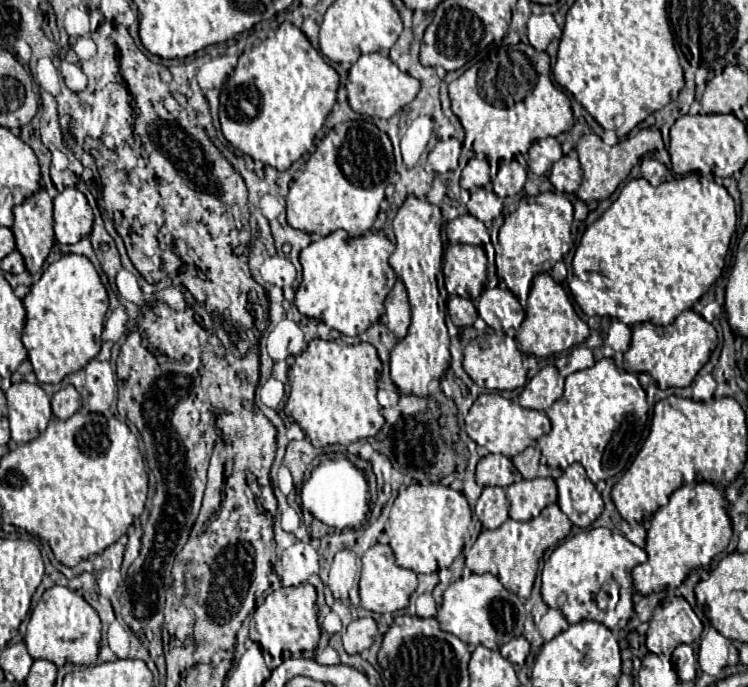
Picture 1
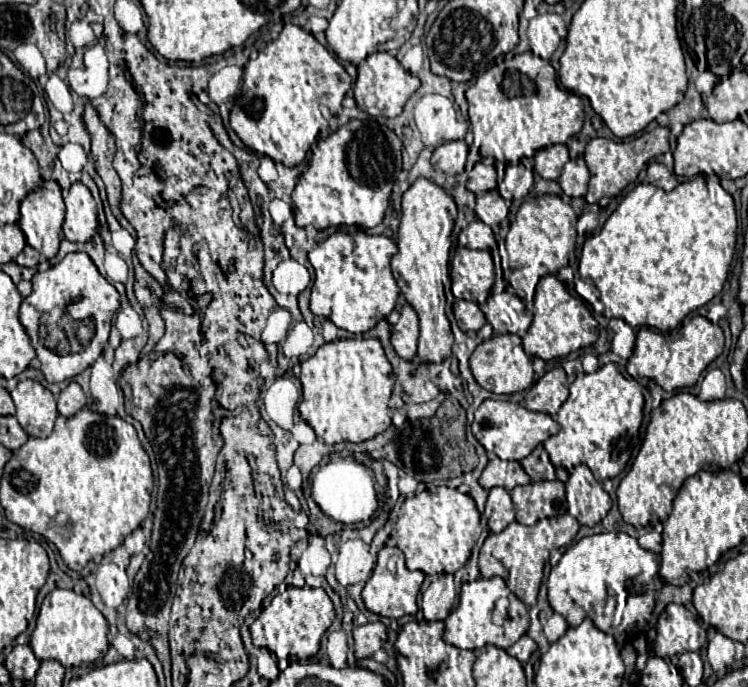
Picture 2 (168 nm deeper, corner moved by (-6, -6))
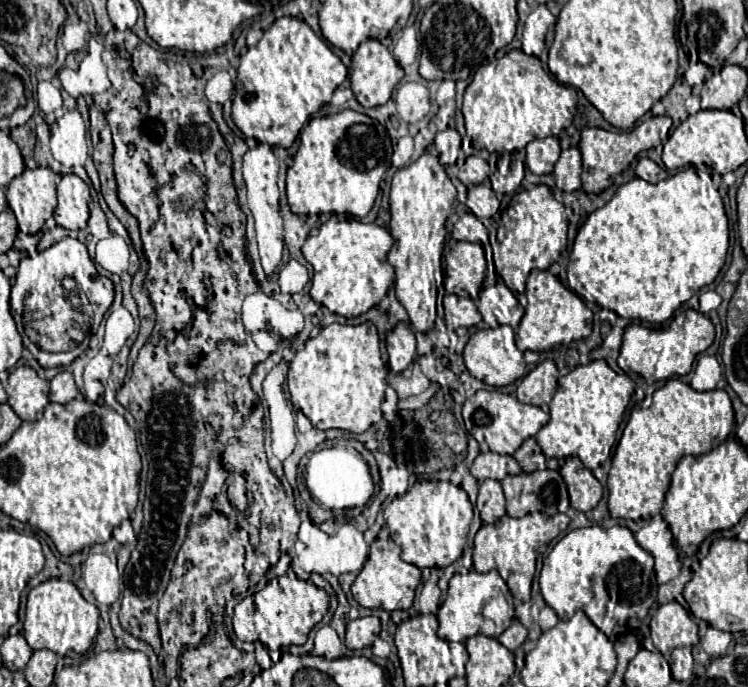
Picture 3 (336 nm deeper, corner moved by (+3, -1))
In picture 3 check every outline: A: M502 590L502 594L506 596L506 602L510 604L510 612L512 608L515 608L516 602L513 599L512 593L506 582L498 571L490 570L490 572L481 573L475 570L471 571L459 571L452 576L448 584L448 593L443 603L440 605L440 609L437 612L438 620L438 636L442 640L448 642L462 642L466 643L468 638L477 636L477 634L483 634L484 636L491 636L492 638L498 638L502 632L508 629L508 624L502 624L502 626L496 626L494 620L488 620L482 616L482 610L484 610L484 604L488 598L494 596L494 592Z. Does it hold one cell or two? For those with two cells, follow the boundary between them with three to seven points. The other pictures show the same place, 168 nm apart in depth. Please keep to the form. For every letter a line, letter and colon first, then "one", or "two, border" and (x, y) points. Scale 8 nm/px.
A: one

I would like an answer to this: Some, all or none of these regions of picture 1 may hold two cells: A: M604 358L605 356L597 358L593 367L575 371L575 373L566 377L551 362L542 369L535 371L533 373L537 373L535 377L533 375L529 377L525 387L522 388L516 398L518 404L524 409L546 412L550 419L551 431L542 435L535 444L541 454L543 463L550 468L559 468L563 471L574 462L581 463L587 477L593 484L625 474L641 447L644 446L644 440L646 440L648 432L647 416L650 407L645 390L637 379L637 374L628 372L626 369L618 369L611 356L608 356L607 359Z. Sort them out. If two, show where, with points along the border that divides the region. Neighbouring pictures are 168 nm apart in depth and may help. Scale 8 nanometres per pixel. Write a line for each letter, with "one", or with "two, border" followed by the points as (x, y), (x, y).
A: two, border (565, 377), (563, 379), (562, 394), (546, 411)

